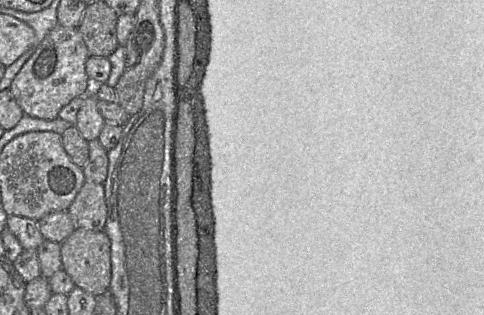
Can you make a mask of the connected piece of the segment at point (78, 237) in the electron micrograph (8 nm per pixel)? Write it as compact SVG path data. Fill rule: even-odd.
M75 228L60 243L62 269L73 281L74 287L96 296L108 290L111 278L110 241L103 230L93 231Z

